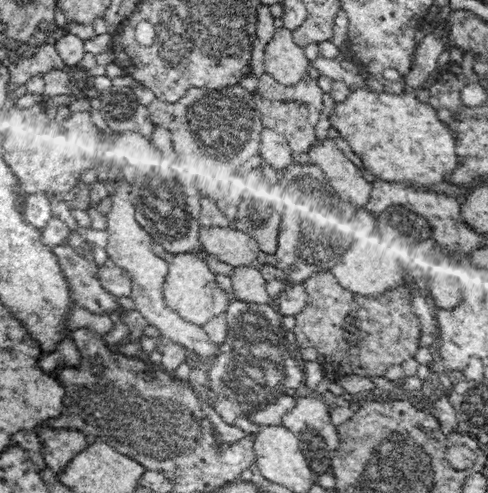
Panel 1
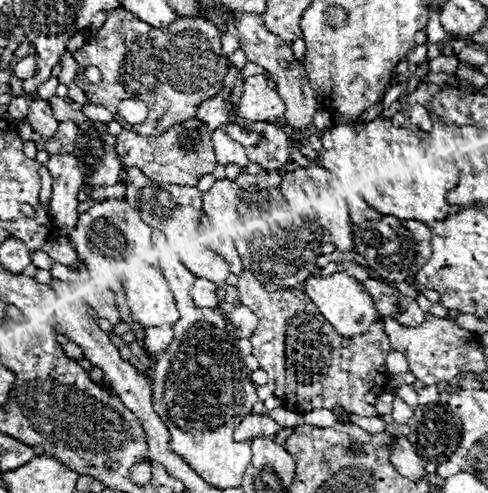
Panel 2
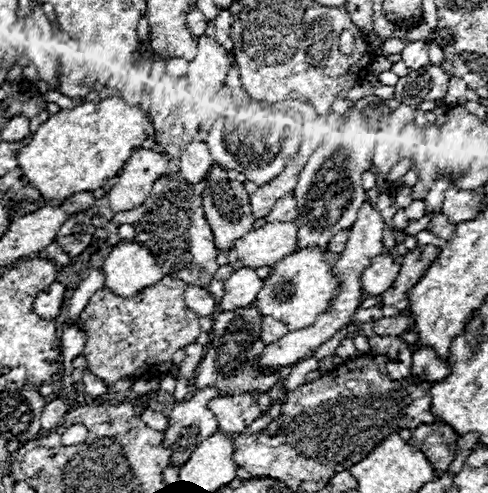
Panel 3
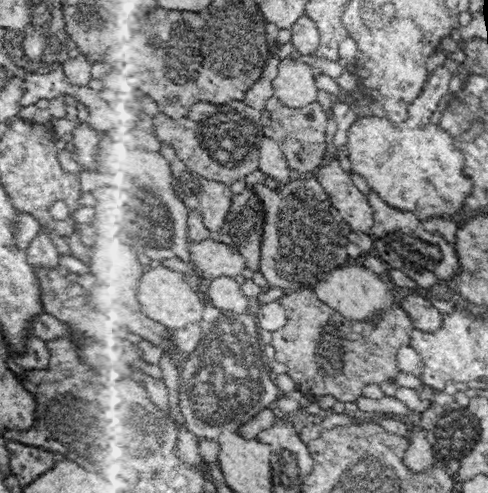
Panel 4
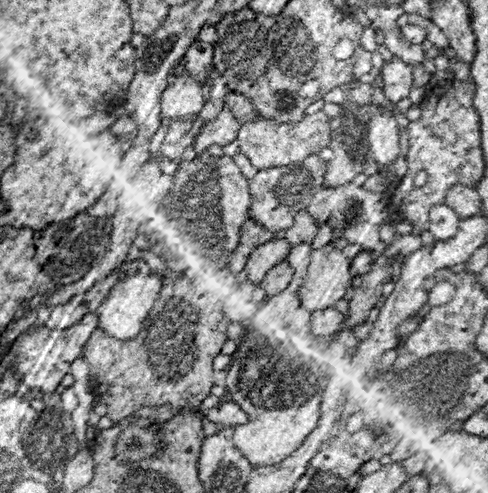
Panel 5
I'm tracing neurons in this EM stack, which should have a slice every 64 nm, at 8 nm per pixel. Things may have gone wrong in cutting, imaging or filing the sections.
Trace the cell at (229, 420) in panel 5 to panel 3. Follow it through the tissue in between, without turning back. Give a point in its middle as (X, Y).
(234, 414)

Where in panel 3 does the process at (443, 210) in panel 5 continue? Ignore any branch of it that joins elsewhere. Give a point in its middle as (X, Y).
(440, 228)

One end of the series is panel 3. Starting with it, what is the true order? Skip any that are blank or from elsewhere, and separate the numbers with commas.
3, 1, 4, 2, 5

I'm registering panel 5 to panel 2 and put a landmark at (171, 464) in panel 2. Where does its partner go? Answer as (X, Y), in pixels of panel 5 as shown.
(316, 440)

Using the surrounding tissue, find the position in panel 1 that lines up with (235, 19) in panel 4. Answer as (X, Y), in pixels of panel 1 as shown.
(221, 4)

